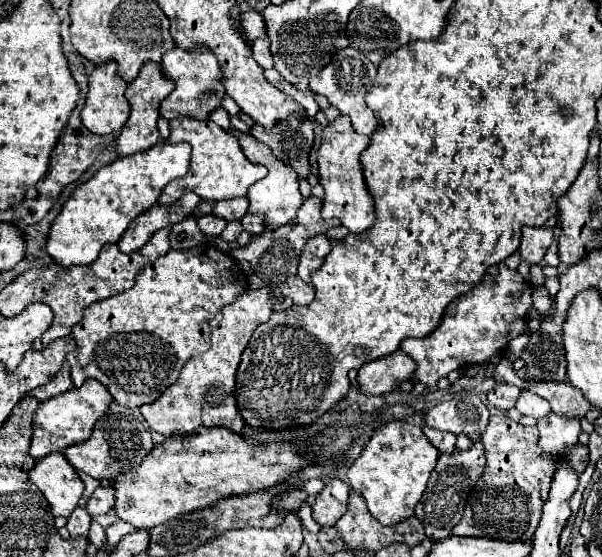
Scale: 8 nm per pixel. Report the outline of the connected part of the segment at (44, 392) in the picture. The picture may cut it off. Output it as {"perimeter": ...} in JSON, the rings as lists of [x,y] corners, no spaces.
{"perimeter":[[[64,362],[62,368],[60,368],[60,372],[58,372],[48,384],[44,384],[44,386],[40,386],[40,388],[34,388],[34,390],[28,392],[28,394],[34,396],[34,398],[38,398],[38,400],[42,402],[42,400],[48,400],[48,398],[52,398],[52,396],[58,396],[58,394],[70,390],[72,386],[74,386],[74,384],[72,384],[72,380],[70,380],[70,364]]]}

